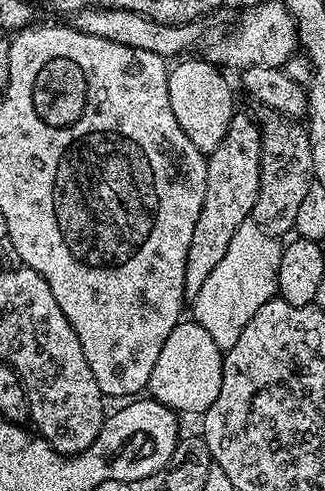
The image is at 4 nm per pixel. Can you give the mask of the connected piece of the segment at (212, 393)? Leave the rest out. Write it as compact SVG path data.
M192 319L182 320L167 335L167 340L159 351L158 362L146 385L148 394L152 400L163 403L178 414L204 415L219 395L223 361L223 351L202 325Z

